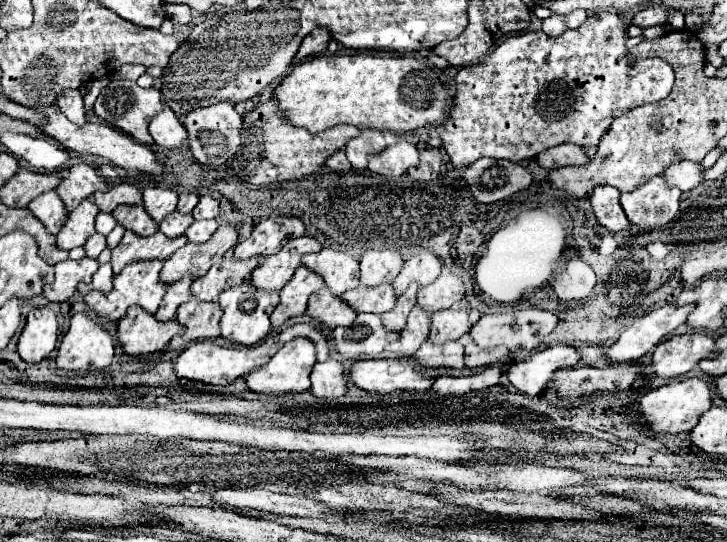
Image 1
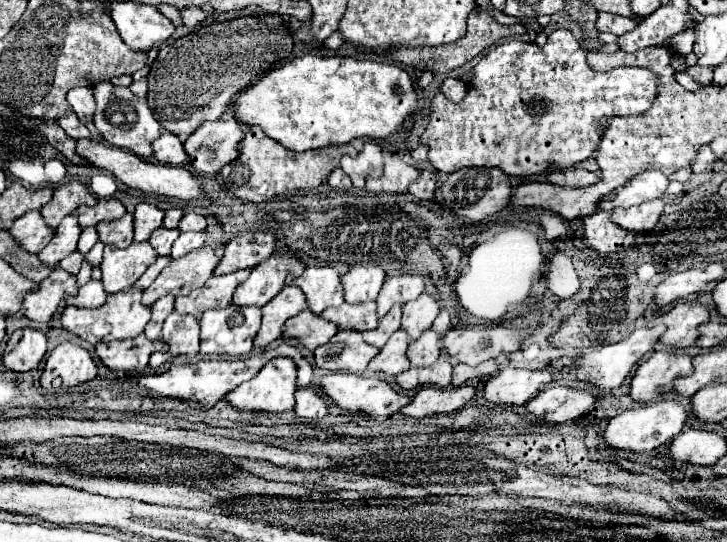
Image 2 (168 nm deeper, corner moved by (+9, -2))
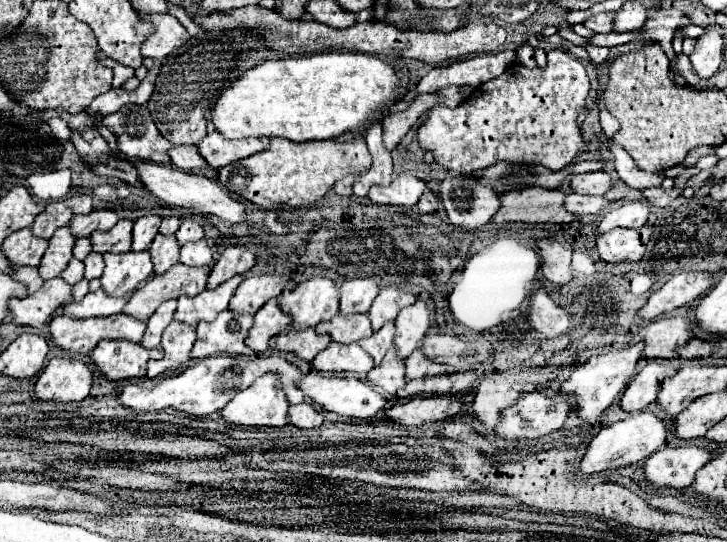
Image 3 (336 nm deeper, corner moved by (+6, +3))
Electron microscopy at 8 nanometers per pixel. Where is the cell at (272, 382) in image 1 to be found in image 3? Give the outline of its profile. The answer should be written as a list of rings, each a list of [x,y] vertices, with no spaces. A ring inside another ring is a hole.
[[[268,373],[254,381],[252,387],[236,393],[236,397],[222,409],[220,413],[224,421],[232,425],[244,425],[244,427],[284,427],[288,425],[288,403],[284,397],[282,387],[278,385],[278,375]]]

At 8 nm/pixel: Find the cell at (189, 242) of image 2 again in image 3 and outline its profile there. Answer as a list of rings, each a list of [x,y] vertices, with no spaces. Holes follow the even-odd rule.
[[[206,239],[196,243],[186,243],[180,249],[180,263],[190,267],[208,267],[212,263],[212,251],[206,243]]]

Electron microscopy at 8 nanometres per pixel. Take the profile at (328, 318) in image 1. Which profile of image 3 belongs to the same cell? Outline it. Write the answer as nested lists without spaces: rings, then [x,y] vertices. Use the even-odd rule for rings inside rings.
[[[292,329],[288,333],[280,333],[278,337],[274,337],[270,341],[270,349],[282,351],[282,353],[294,353],[302,361],[310,363],[314,355],[318,355],[328,347],[328,343],[330,343],[330,337],[318,335],[314,329],[306,329],[306,331]]]

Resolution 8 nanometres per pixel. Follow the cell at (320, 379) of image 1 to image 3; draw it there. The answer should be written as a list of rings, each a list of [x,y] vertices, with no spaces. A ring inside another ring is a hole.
[[[300,403],[288,409],[288,421],[298,429],[312,429],[312,427],[320,427],[324,423],[324,417],[312,405]]]

